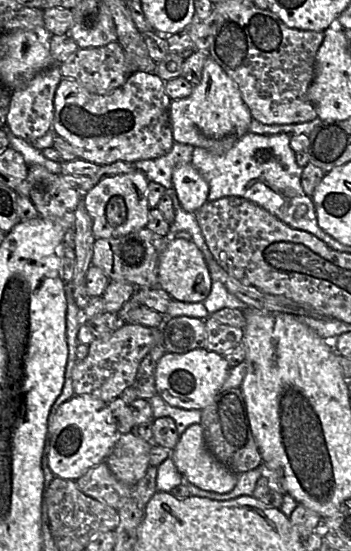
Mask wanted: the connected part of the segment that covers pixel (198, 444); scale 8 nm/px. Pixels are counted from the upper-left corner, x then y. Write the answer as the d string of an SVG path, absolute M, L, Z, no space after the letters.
M200 423L190 425L179 436L171 456L182 479L186 478L196 487L206 491L228 493L236 486L239 474L241 474L228 469L209 451L204 440L203 427Z

